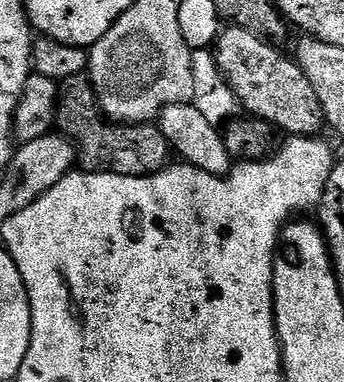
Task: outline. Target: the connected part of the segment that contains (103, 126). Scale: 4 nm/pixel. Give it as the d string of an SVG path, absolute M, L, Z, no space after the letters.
M84 73L74 74L59 82L56 95L56 125L65 137L72 138L78 146L78 165L86 173L113 173L127 177L146 177L149 173L159 173L169 164L170 146L162 135L159 124L145 123L142 125L126 125L109 121L100 112L96 104L96 93L92 89L92 82Z

